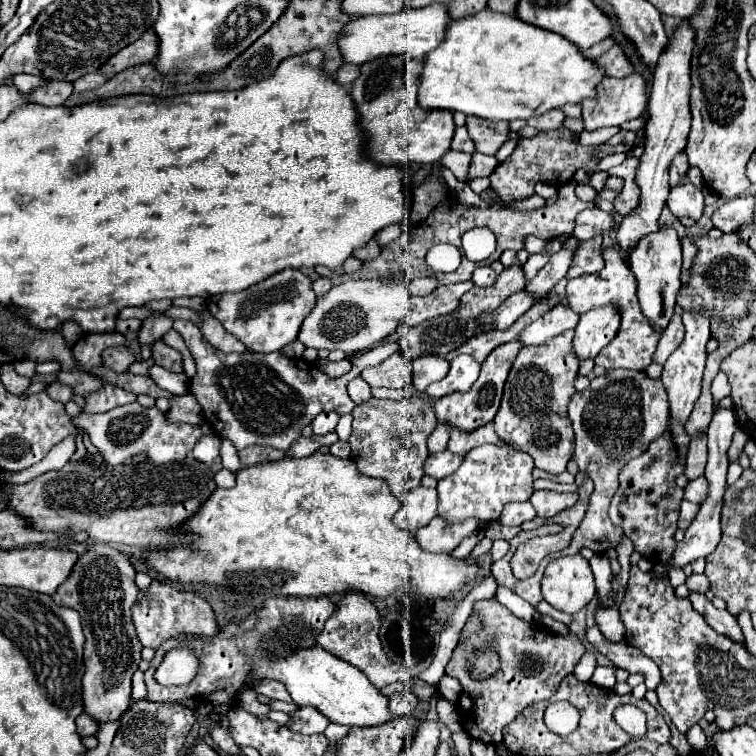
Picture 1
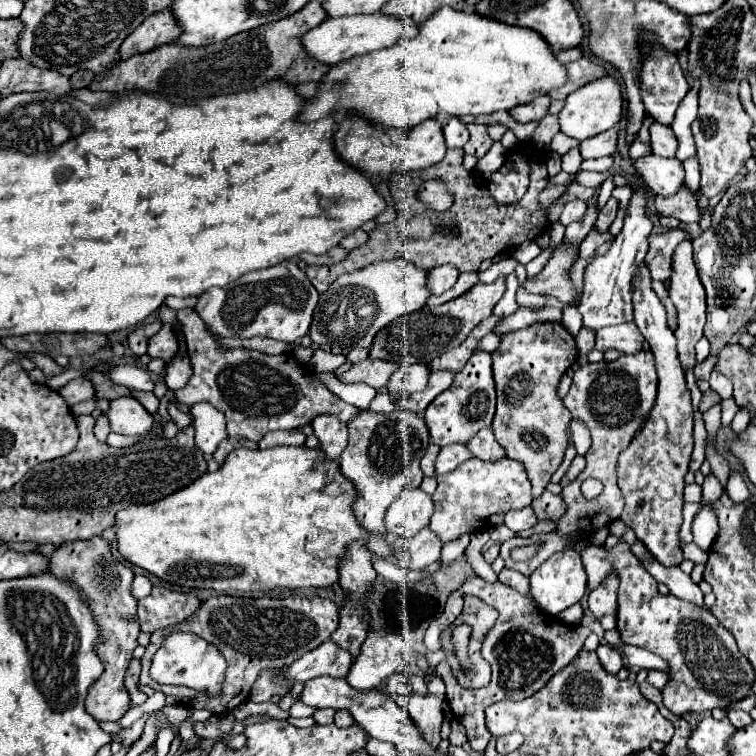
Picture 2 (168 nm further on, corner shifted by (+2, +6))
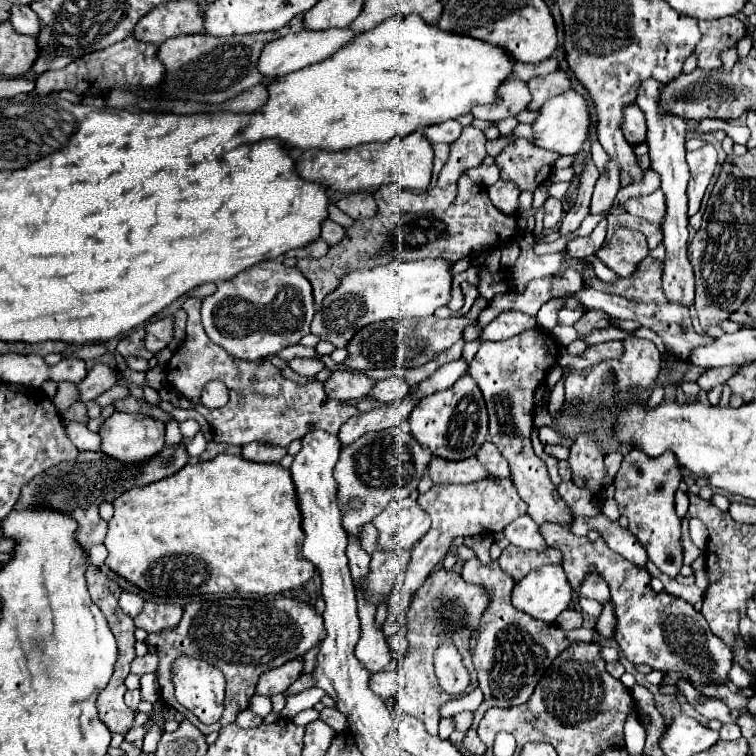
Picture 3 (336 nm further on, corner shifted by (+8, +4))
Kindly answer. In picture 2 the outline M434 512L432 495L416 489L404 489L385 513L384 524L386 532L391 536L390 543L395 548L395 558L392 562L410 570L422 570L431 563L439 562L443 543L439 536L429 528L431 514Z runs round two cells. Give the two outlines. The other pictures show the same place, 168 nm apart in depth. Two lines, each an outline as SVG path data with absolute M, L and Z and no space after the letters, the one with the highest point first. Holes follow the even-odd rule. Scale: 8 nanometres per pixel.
M404 489L385 513L386 532L391 537L413 537L429 526L434 512L432 495L416 489Z
M429 526L413 537L391 537L390 543L396 550L392 562L410 570L422 570L435 561L439 562L443 547L439 536L436 536Z

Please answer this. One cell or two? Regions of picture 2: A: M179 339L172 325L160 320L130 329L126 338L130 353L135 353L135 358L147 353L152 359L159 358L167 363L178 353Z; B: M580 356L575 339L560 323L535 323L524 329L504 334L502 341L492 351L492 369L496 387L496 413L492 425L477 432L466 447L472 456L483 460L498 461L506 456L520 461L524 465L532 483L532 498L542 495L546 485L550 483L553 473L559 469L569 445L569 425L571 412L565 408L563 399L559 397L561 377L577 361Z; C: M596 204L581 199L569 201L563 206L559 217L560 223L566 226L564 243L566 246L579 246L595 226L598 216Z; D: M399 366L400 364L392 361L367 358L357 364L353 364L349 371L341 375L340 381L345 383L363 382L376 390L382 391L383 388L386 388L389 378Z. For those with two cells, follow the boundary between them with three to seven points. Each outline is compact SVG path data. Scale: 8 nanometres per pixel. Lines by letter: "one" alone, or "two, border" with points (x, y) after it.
A: two, border (164, 323), (147, 342), (146, 352)
B: two, border (490, 425), (495, 440), (502, 447), (506, 455)
C: two, border (589, 203), (586, 212), (578, 220), (565, 225)
D: one

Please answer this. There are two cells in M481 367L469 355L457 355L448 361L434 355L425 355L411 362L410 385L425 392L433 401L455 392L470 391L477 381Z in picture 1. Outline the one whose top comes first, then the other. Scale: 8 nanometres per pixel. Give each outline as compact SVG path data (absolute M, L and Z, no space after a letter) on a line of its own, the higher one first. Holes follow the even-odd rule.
M425 355L424 358L417 358L411 362L410 385L418 392L424 392L426 387L436 383L447 376L450 361L445 358L437 358L434 355Z
M457 355L450 362L447 376L426 387L424 392L433 401L437 401L437 399L455 392L470 391L473 383L478 379L480 370L480 364L474 362L469 355Z

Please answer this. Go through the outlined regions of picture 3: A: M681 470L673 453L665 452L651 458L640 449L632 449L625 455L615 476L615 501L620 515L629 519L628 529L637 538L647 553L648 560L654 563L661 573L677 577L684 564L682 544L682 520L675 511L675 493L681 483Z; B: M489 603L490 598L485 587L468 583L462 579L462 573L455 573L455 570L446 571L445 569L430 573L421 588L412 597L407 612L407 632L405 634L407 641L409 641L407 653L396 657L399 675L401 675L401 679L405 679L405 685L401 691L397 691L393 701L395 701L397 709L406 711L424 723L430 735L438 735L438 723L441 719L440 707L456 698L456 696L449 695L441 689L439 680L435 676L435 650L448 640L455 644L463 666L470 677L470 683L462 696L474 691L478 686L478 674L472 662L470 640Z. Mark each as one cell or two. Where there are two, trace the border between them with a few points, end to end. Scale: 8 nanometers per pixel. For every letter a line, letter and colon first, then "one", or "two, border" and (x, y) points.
A: one
B: one

